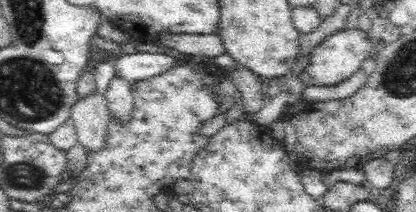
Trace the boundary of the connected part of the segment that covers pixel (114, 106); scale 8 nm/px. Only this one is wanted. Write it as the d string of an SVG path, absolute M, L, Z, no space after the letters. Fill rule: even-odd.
M113 73L113 77L109 80L103 95L107 100L111 117L116 117L124 122L132 117L134 107L130 82Z

